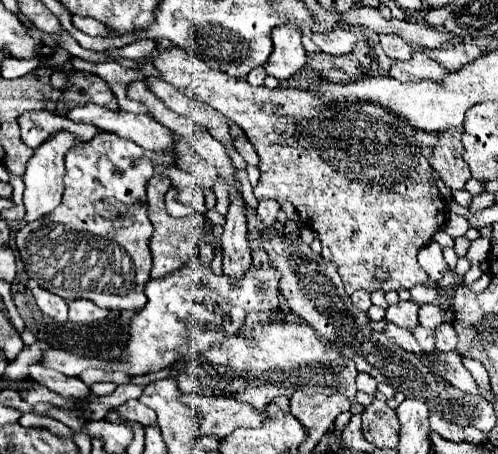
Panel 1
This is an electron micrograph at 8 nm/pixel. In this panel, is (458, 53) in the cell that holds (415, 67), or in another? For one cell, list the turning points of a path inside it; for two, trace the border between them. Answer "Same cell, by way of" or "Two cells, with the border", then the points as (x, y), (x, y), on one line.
Two cells, with the border (423, 49), (423, 51), (430, 58), (432, 58), (432, 60), (438, 61), (438, 64), (441, 64), (442, 68), (445, 68), (447, 70), (447, 73)

